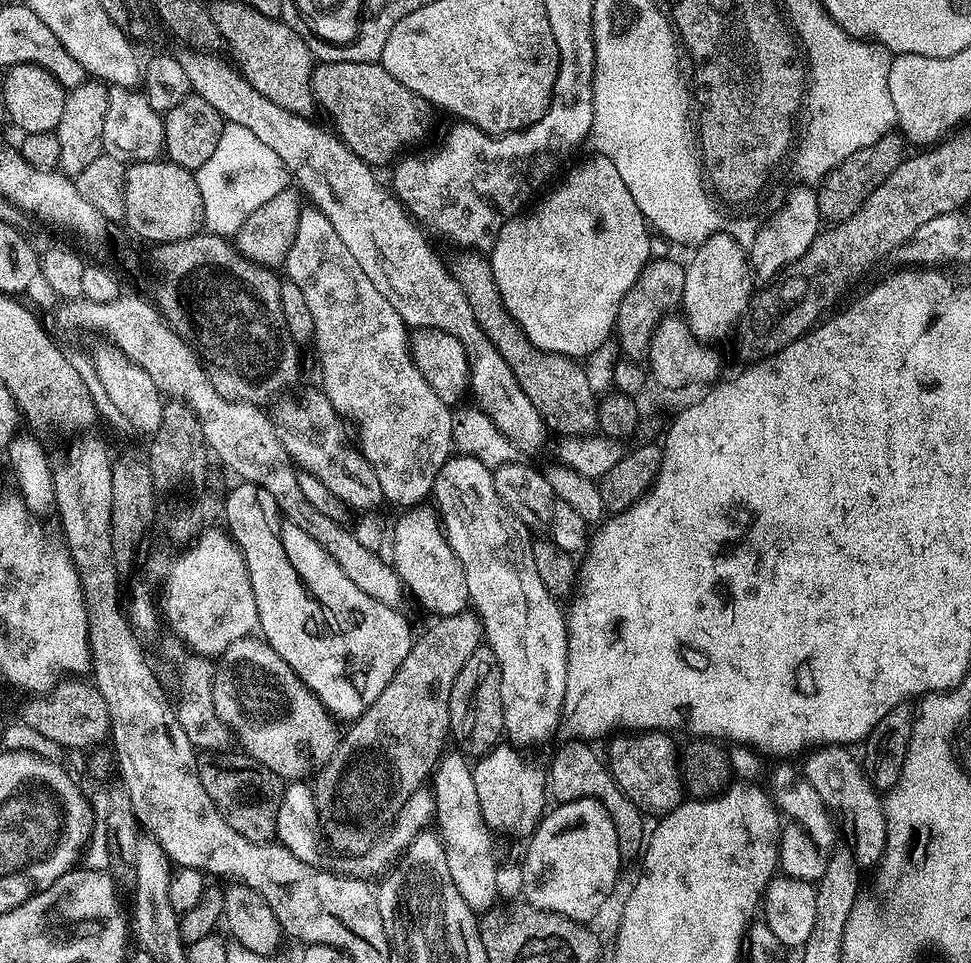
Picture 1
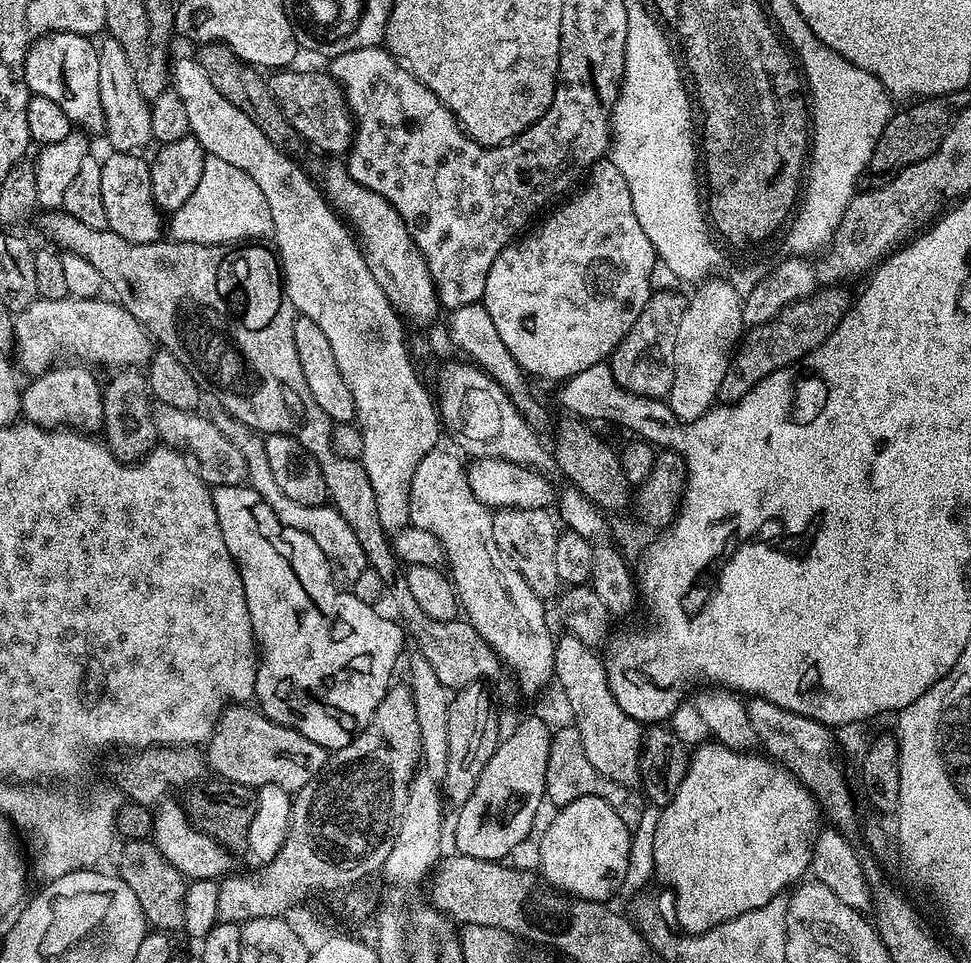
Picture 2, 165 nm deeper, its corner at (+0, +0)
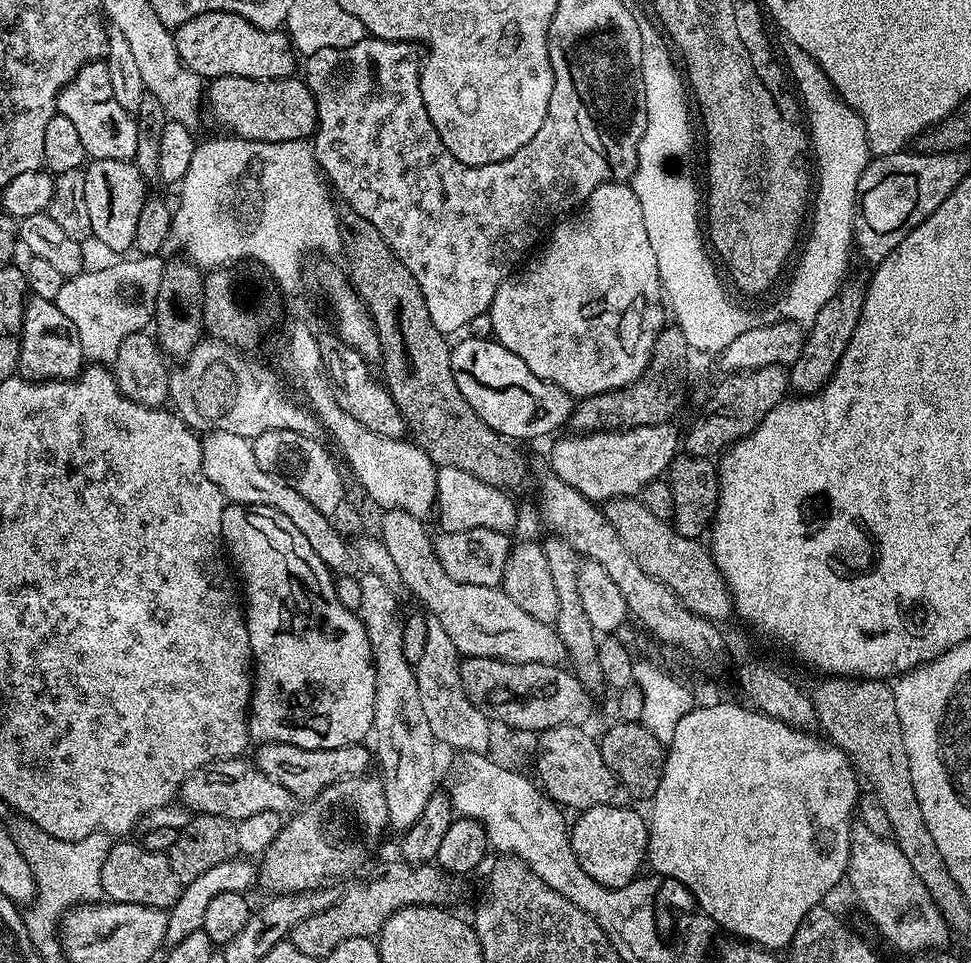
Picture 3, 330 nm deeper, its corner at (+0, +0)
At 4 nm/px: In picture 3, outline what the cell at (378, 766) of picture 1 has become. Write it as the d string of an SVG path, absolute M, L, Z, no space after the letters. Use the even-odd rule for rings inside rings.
M372 775L348 776L326 786L326 790L307 801L281 827L278 838L274 838L274 842L265 850L258 864L259 887L264 887L268 894L309 892L325 887L326 882L331 881L328 880L331 876L344 876L354 871L379 846L384 831L390 828L383 779L379 775Z

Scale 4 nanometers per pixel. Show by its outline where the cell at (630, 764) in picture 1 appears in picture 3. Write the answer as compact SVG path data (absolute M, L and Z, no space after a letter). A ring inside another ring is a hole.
M552 534L547 538L549 540L543 541L544 553L546 562L550 565L550 574L554 577L554 586L558 589L558 606L560 607L554 627L564 645L568 647L568 660L576 677L584 683L585 688L592 690L595 689L595 684L601 683L600 667L596 657L598 633L590 626L590 618L586 618L586 610L582 610L582 598L578 596L578 574L582 557L576 552L574 546L562 537Z

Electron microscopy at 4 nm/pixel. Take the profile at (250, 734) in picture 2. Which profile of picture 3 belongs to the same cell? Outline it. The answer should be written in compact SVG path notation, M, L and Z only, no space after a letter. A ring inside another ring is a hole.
M363 743L351 744L349 748L334 750L306 750L293 744L260 744L254 763L266 778L274 778L280 786L293 792L301 801L307 802L317 796L326 786L344 780L348 776L363 776L369 771L368 763L373 763L371 751L364 749Z

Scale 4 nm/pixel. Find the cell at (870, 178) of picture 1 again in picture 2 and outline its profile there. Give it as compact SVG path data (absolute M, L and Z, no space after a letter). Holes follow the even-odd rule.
M924 98L919 102L912 102L909 108L893 111L888 119L888 125L876 143L876 151L872 154L871 171L881 172L881 177L888 178L900 172L906 166L914 166L914 162L922 162L930 158L932 152L949 135L950 125L953 123L953 113L948 113L945 101L940 98Z

